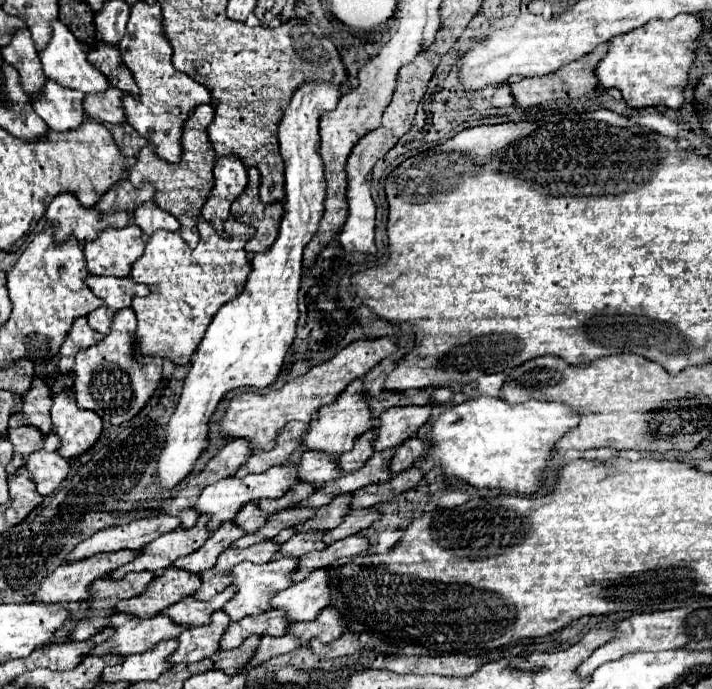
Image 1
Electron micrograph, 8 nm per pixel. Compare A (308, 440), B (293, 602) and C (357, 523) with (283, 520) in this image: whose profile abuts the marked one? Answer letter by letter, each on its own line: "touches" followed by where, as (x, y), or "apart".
A: apart
B: apart
C: apart

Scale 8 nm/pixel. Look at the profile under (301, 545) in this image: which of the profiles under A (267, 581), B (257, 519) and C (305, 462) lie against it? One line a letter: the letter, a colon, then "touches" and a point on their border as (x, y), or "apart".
A: touches (285, 556)
B: apart
C: apart

